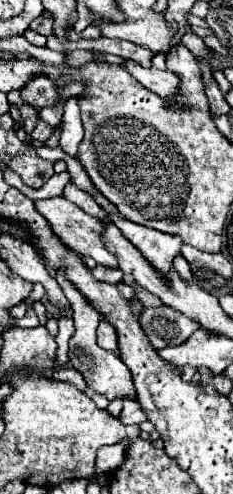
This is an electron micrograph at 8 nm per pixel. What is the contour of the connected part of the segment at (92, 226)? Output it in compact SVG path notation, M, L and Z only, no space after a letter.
M55 196L55 198L49 198L49 200L37 200L37 202L35 202L35 208L37 208L37 212L39 212L41 216L47 218L47 222L49 222L51 228L53 228L53 232L55 232L71 250L75 250L75 252L81 254L81 256L91 256L97 264L103 264L103 266L107 266L107 268L119 268L119 258L117 258L117 254L109 252L109 250L105 248L105 244L103 244L103 224L101 224L97 218L85 214L81 208L77 208L75 204L71 204L71 202L65 200L63 196Z

